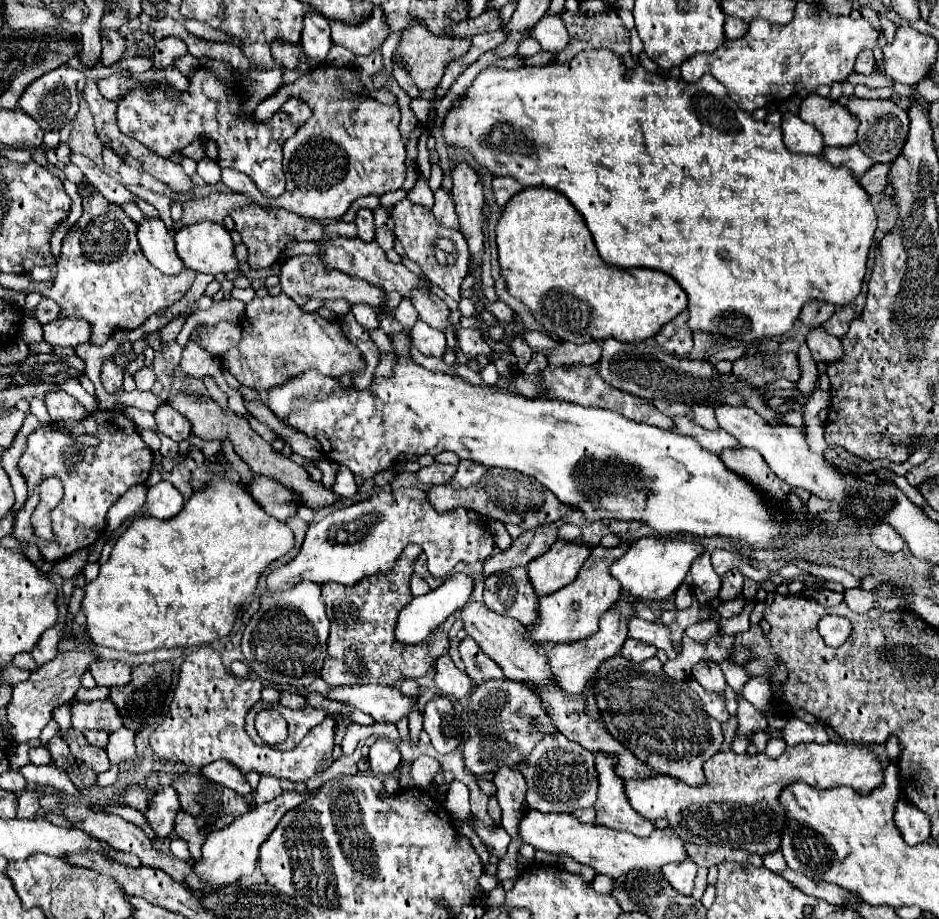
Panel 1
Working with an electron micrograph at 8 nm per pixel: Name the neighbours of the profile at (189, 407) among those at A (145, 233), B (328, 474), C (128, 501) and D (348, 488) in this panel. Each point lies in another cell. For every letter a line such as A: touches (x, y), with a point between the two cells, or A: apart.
A: apart
B: touches (325, 485)
C: apart
D: touches (335, 493)

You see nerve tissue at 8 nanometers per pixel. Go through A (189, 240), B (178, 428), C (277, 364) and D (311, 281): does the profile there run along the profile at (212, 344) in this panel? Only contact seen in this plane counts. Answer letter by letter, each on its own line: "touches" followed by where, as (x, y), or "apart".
A: apart
B: apart
C: touches (236, 343)
D: apart

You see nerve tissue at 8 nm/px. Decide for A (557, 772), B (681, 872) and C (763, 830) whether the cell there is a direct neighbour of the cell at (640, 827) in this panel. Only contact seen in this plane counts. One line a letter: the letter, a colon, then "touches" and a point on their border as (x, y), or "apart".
A: touches (596, 778)
B: apart
C: touches (632, 807)

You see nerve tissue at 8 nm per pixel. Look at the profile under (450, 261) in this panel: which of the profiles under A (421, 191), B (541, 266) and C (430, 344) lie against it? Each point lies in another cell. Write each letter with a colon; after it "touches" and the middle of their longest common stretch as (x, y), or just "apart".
A: touches (417, 203)
B: apart
C: apart

